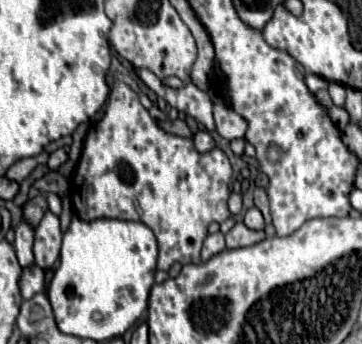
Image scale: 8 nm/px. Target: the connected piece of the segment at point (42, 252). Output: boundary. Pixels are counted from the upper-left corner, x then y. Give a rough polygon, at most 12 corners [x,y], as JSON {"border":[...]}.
{"border":[[48,211],[36,227],[34,257],[42,269],[58,259],[60,219]]}

